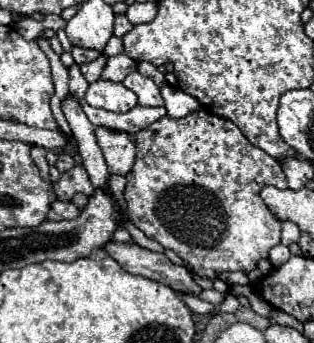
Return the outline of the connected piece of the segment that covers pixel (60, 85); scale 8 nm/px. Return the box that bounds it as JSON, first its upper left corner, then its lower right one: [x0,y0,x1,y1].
[38,40,70,136]

